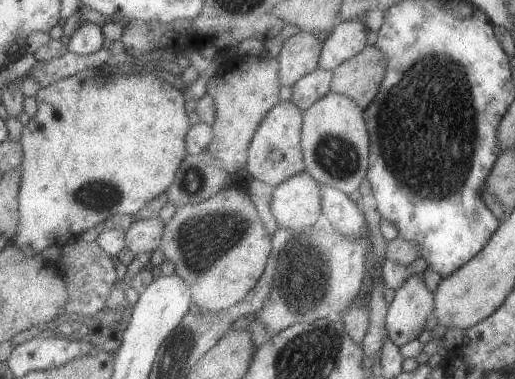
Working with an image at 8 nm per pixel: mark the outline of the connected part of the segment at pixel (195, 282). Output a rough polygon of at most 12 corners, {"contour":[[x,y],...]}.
{"contour":[[239,185],[178,207],[162,250],[203,312],[258,287],[273,237]]}

